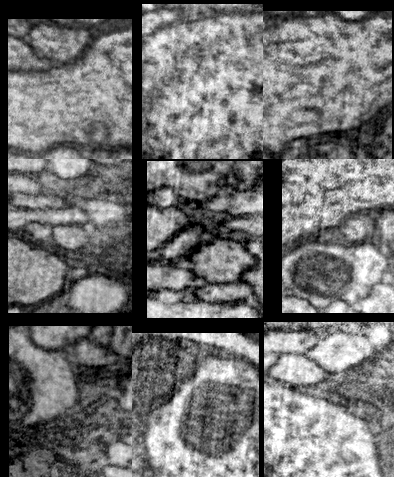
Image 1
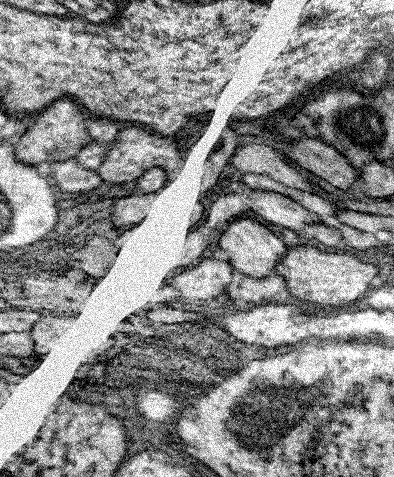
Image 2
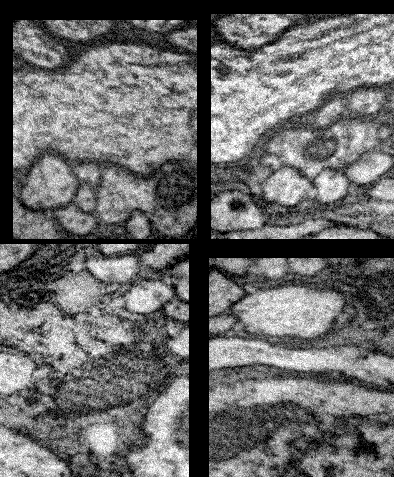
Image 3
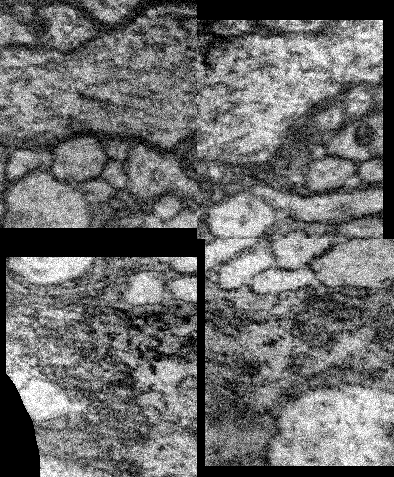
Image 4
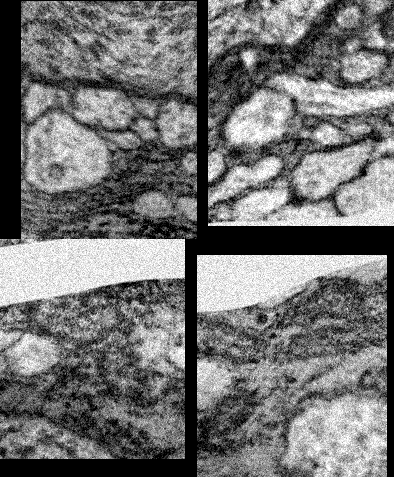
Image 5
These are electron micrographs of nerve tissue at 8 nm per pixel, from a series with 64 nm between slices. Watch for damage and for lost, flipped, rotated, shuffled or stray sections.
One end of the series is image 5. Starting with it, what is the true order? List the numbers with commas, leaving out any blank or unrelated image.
5, 4, 3, 2, 1

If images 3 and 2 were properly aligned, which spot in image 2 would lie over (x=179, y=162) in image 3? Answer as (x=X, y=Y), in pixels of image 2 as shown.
(x=202, y=115)

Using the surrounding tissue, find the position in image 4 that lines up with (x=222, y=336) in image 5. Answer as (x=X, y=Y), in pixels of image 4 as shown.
(x=222, y=317)

